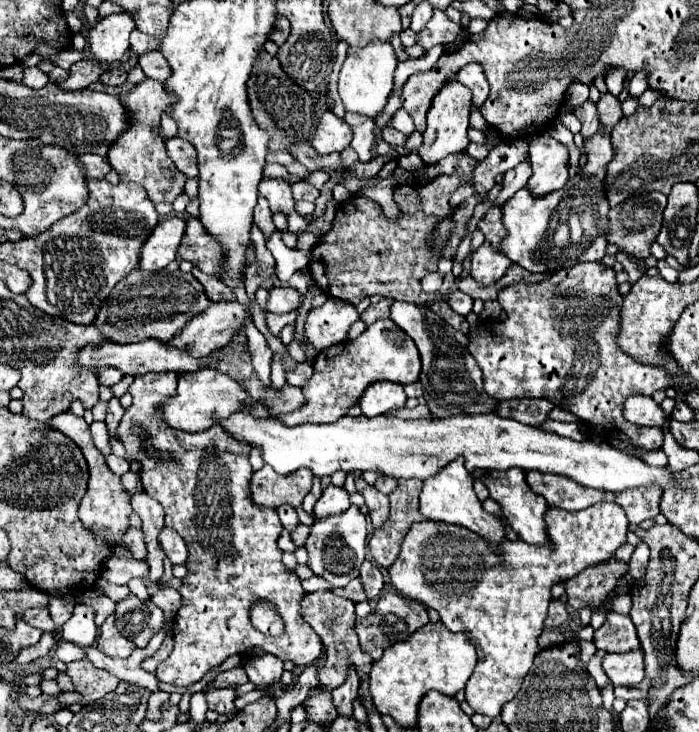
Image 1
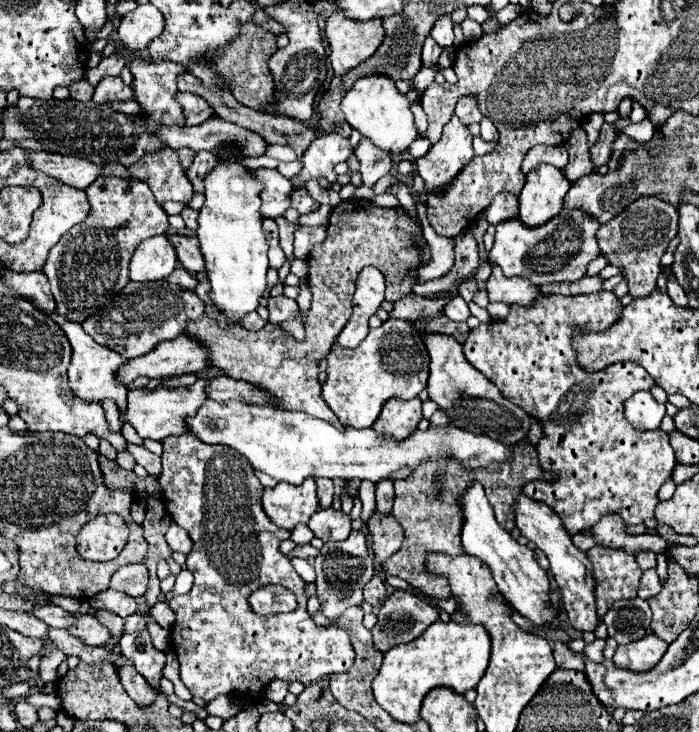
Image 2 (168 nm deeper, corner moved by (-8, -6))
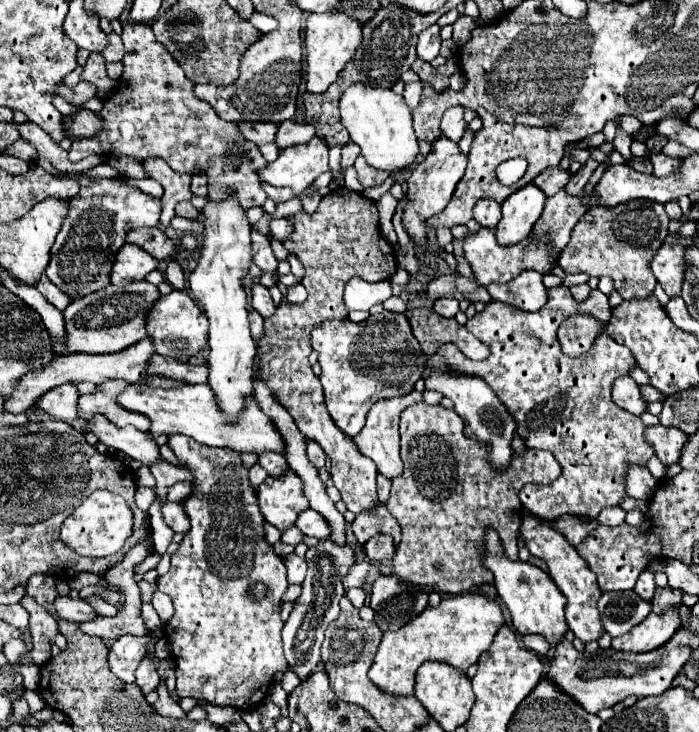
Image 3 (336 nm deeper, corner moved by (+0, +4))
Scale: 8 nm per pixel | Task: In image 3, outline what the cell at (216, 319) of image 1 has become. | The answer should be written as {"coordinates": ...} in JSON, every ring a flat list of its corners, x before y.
{"coordinates":[[145,338,143,342,137,342,135,346,129,346,127,350,123,350,119,354,107,354,107,356,105,354,71,354,71,356,63,356,63,358,53,358,53,362,49,362,41,370,27,372,23,378,19,378,11,396,5,398,3,410,11,412,11,414,27,412,35,404,37,398,41,398,45,392,49,392,51,388,57,388,61,384,71,384,71,382,103,384,109,378,119,378,125,382,139,382,143,378,143,362,147,362,147,354,153,354,153,352,155,350,151,350,151,340]]}

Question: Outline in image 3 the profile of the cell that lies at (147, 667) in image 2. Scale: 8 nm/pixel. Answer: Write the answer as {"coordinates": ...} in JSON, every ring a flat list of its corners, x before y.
{"coordinates":[[145,658,145,660,139,664,135,676,137,676,137,678,135,678,135,684,141,688,143,694,149,694,149,692,155,690,157,684,159,684,159,674,155,672,153,660,149,660,149,658]]}

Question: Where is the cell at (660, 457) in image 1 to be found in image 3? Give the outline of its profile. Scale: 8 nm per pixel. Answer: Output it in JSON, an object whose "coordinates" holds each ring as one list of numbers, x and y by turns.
{"coordinates":[[631,464,625,472,625,492,633,498,647,500,651,494,655,494,657,480,651,476,647,466]]}

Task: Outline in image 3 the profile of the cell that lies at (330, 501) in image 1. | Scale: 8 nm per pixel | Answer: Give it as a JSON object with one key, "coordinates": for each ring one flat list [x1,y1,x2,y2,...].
{"coordinates":[[305,510,303,514,299,514,295,526,305,534,305,536,313,536,319,540,327,538,327,522,323,522,323,518,319,518,319,514,315,514,315,510]]}

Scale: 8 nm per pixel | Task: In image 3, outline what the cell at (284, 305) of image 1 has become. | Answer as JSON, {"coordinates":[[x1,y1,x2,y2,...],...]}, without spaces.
{"coordinates":[[261,284,253,286,253,288,251,288,251,306,253,306,263,318,271,316,271,314,275,312,275,304,273,304,273,300,271,300,269,288,265,288,265,286,261,286]]}

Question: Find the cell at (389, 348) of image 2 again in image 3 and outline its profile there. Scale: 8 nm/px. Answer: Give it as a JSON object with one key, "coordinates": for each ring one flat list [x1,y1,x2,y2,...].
{"coordinates":[[379,312,365,322,325,320,311,332,311,346,319,354,325,406,335,426,349,438,361,432,369,408,381,398,405,396,421,378,427,354,411,334,405,314]]}

